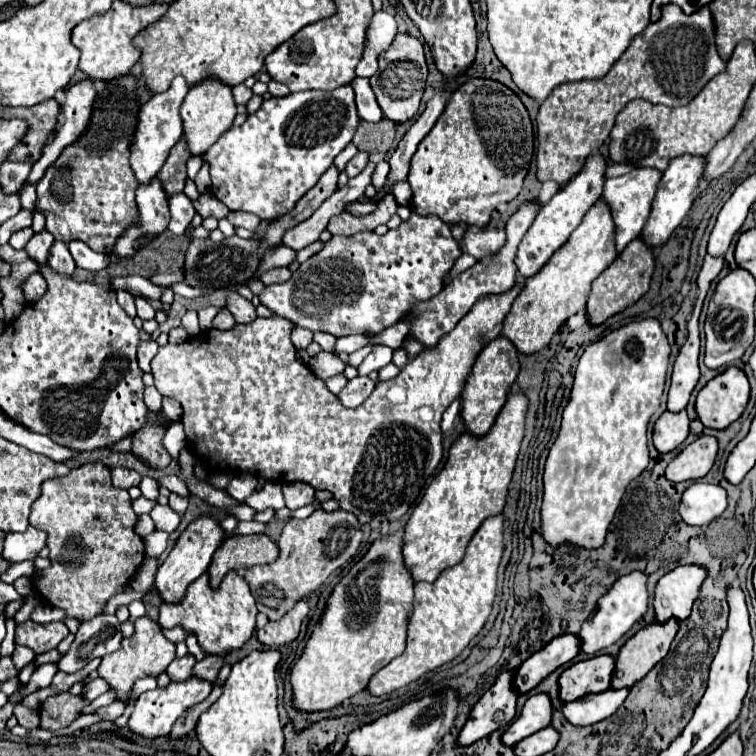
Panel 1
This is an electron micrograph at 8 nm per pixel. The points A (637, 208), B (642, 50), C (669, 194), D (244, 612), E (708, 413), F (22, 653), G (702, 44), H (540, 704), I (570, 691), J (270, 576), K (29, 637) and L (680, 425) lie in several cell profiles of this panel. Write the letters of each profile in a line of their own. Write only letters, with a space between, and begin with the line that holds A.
A
B G
C
D
E
F
H
I
J
K
L

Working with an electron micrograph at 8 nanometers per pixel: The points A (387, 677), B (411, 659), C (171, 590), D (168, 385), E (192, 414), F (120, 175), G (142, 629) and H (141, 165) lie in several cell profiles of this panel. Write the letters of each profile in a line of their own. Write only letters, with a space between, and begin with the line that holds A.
A B
C
D E
F
G
H

